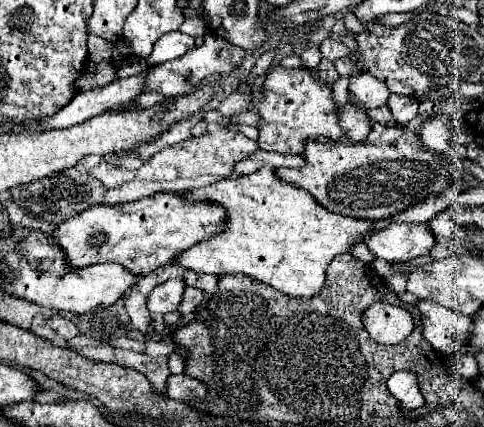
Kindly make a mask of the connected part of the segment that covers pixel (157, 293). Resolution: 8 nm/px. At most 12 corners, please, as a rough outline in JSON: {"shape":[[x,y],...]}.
{"shape":[[174,278],[148,296],[152,314],[174,312],[182,304],[186,284]]}

